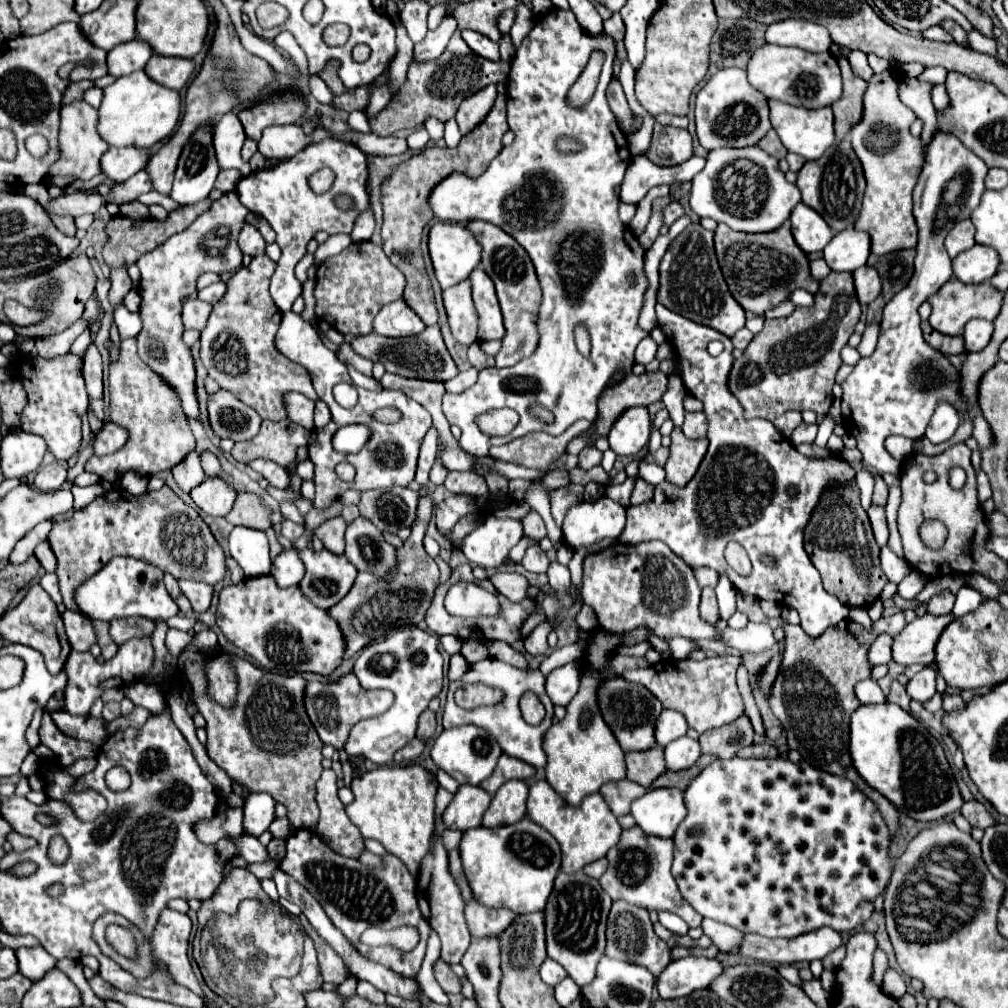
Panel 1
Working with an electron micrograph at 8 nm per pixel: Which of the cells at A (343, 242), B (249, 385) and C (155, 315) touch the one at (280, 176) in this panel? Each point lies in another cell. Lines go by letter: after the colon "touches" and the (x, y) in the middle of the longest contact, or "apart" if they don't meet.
A: touches (340, 233)
B: touches (269, 292)
C: touches (241, 202)

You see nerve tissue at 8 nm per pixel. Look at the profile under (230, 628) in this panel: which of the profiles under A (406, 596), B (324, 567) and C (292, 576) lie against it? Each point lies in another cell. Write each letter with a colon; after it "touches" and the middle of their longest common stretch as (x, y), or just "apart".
A: touches (341, 632)
B: touches (309, 600)
C: touches (278, 585)

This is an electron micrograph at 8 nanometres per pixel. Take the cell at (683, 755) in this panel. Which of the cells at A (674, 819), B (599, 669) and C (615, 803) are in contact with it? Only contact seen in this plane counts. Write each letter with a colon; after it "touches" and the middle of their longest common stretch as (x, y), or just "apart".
A: apart
B: apart
C: apart

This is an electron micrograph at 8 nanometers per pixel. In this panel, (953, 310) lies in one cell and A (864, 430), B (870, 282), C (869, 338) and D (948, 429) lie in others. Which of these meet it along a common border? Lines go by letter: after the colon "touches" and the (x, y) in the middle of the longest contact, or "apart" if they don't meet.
A: touches (939, 288)
B: apart
C: apart
D: apart

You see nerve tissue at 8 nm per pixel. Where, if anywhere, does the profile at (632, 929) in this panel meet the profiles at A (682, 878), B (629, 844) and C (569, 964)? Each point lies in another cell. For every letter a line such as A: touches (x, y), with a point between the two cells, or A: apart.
A: apart
B: touches (632, 904)
C: touches (606, 928)

